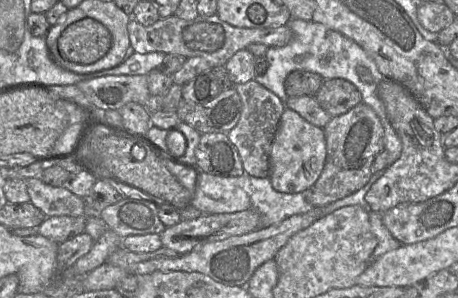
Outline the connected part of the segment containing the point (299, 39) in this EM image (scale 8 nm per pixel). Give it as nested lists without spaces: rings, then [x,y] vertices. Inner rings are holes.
[[[291,19],[287,26],[293,33],[291,41],[285,46],[269,47],[267,49],[264,58],[268,62],[268,69],[263,75],[256,75],[254,81],[277,95],[284,105],[289,98],[285,92],[284,81],[288,74],[293,71],[317,73],[324,80],[339,78],[351,82],[361,93],[362,102],[373,109],[382,124],[384,148],[389,153],[389,165],[392,165],[401,156],[402,143],[391,126],[385,107],[377,95],[378,84],[384,76],[379,72],[375,62],[356,42],[320,23]],[[359,66],[365,67],[370,71],[372,75],[370,82],[363,82],[360,79],[357,73]]]

